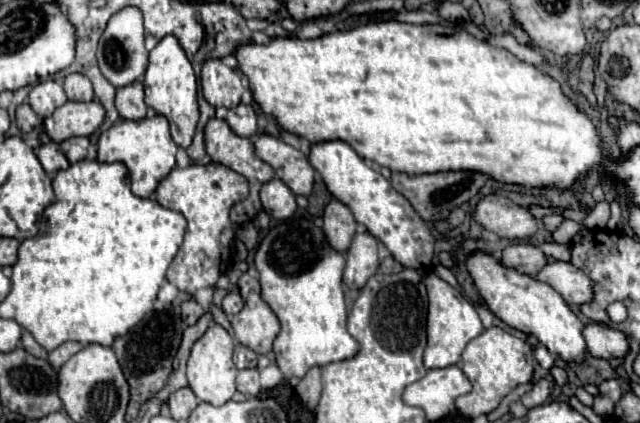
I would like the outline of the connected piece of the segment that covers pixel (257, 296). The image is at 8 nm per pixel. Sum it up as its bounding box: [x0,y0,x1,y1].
[231,272,279,354]

